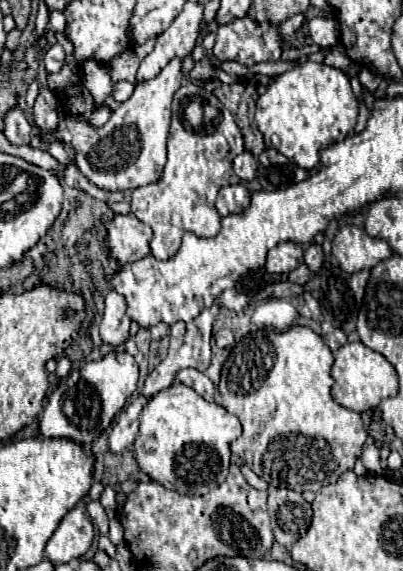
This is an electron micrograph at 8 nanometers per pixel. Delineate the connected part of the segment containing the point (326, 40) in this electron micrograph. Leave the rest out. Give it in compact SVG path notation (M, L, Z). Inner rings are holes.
M313 18L309 20L309 36L313 44L319 48L329 48L339 42L339 24L335 20L325 20L325 18Z

